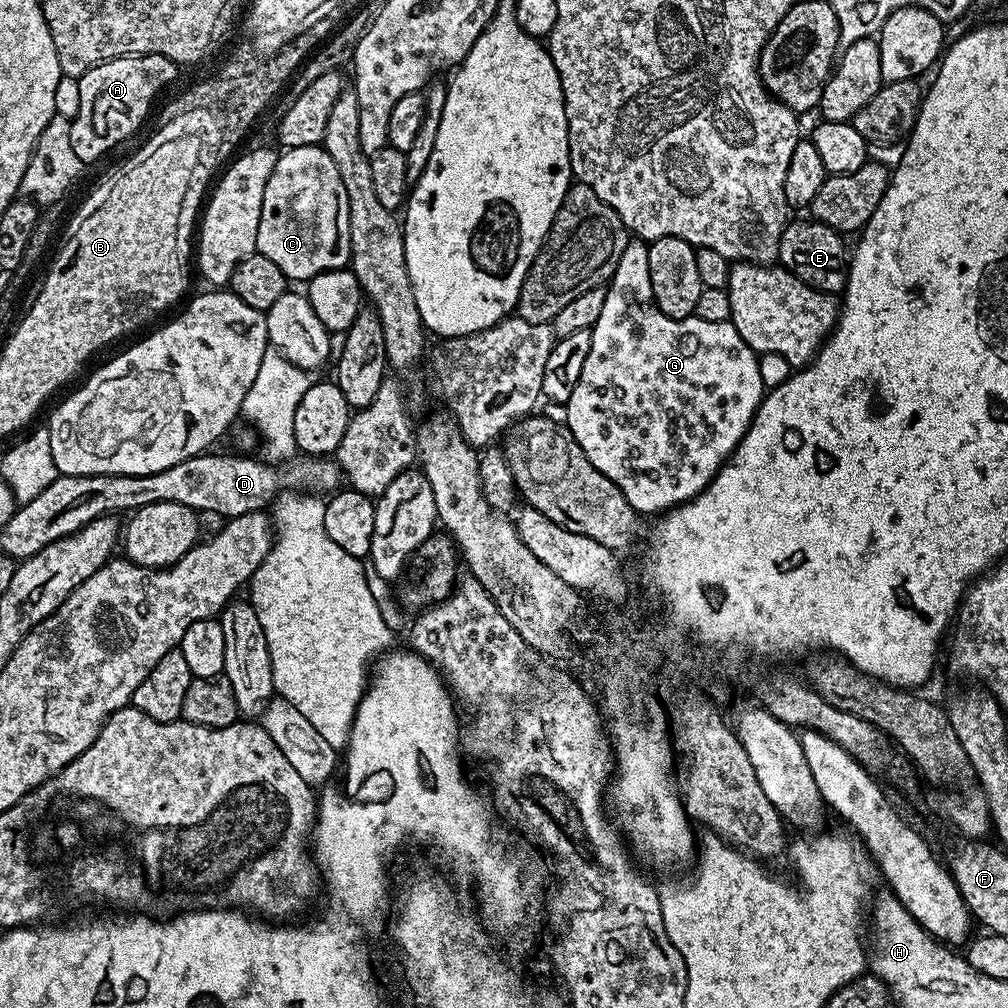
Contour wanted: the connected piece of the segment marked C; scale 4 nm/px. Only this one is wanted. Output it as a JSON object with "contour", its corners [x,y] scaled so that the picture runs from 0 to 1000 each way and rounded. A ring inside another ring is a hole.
{"contour":[[[320,145],[288,147],[275,154],[272,173],[268,173],[264,192],[260,192],[254,249],[268,256],[268,260],[272,260],[272,264],[290,280],[305,280],[320,270],[346,265],[349,257],[347,200],[343,196],[343,185],[339,185],[339,177],[335,177],[335,165]]]}

